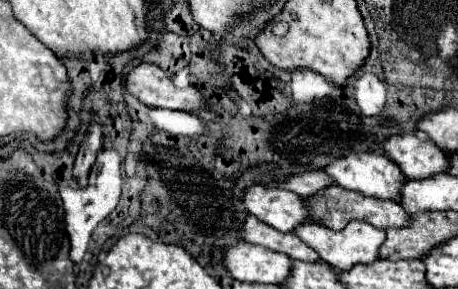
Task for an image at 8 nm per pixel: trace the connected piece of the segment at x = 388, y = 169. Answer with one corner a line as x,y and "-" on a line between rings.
351,153
347,157
337,157
323,171
337,185
379,199
393,199
393,195
397,195
397,183
405,179
401,171
397,171
397,165
381,153

